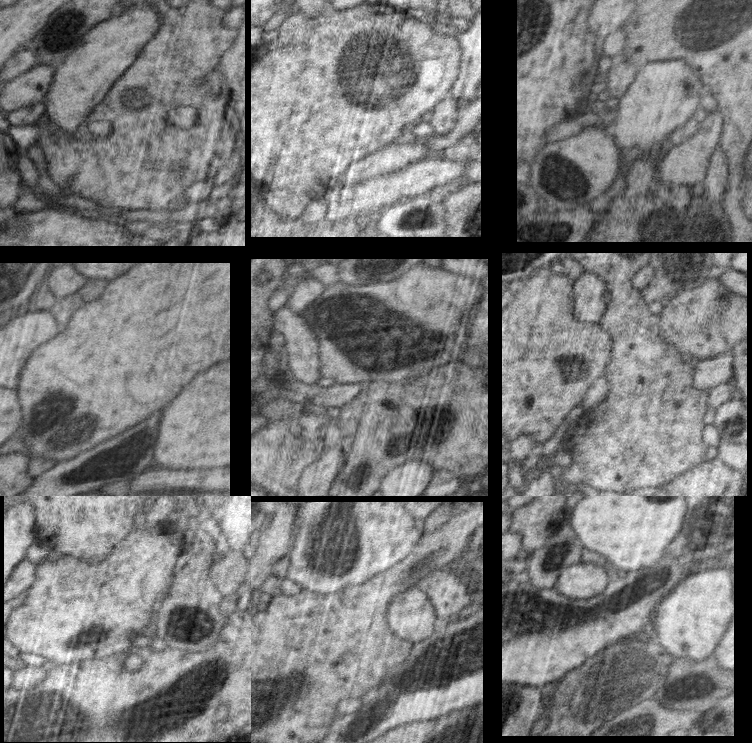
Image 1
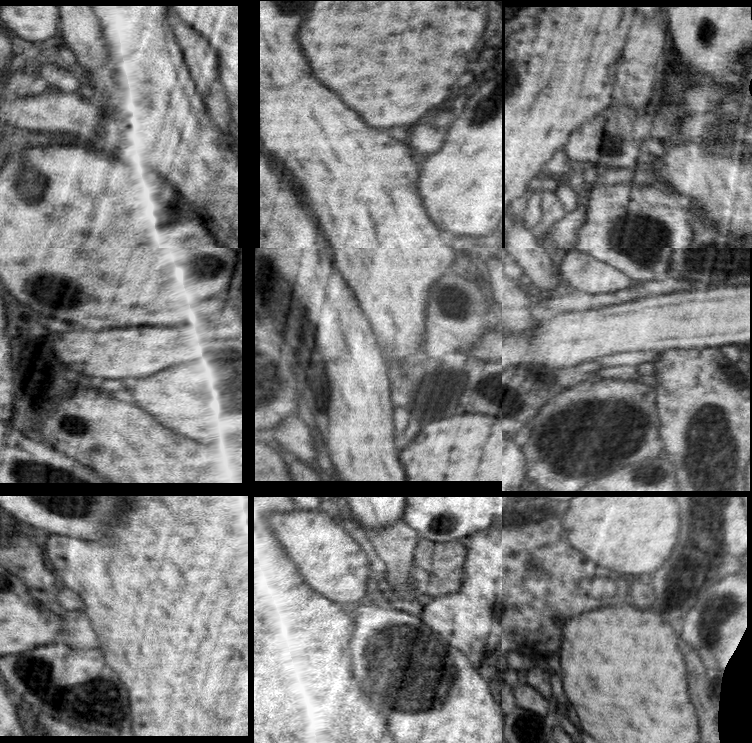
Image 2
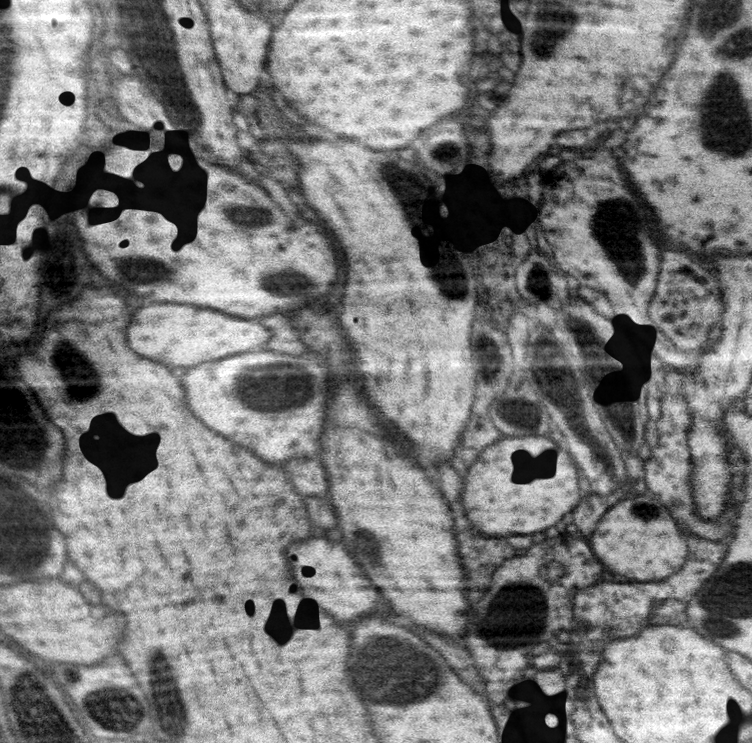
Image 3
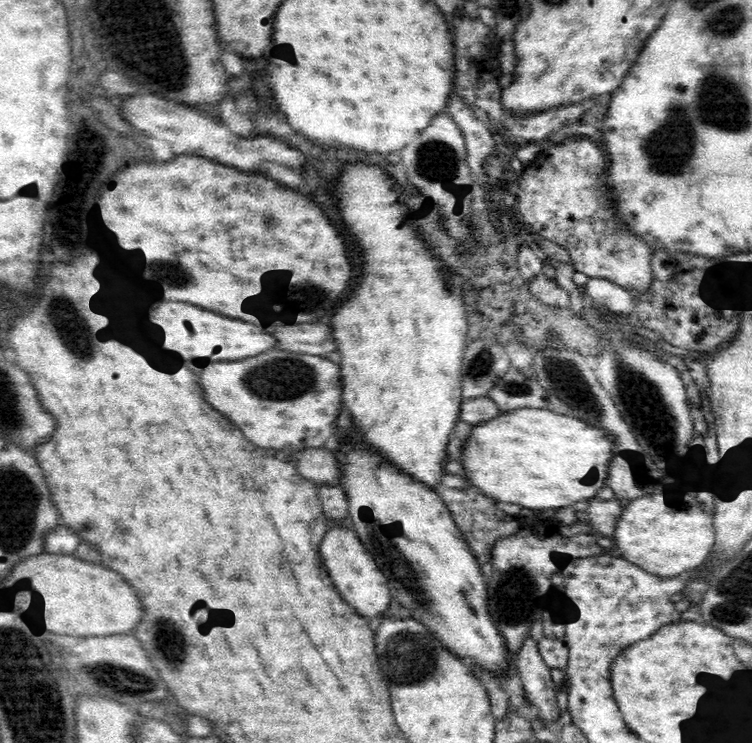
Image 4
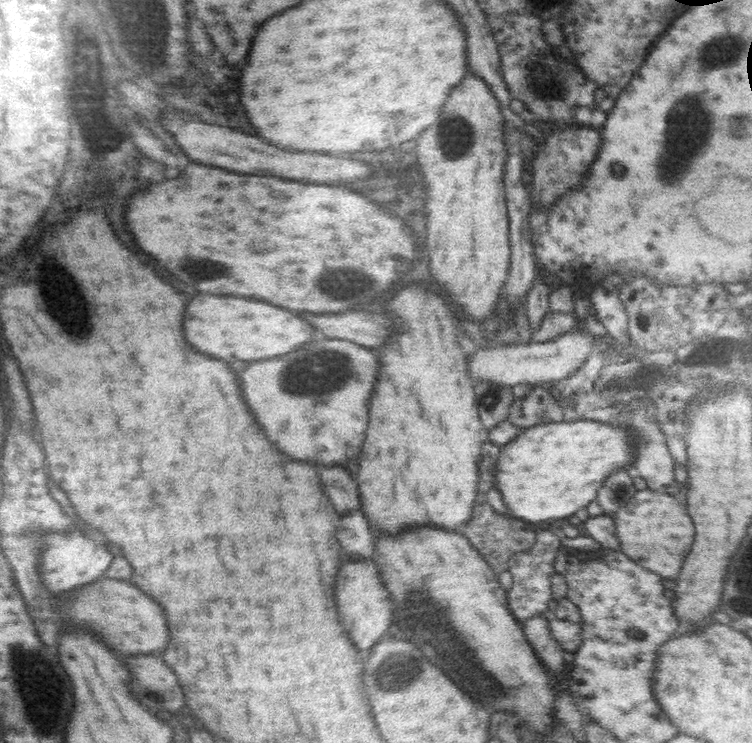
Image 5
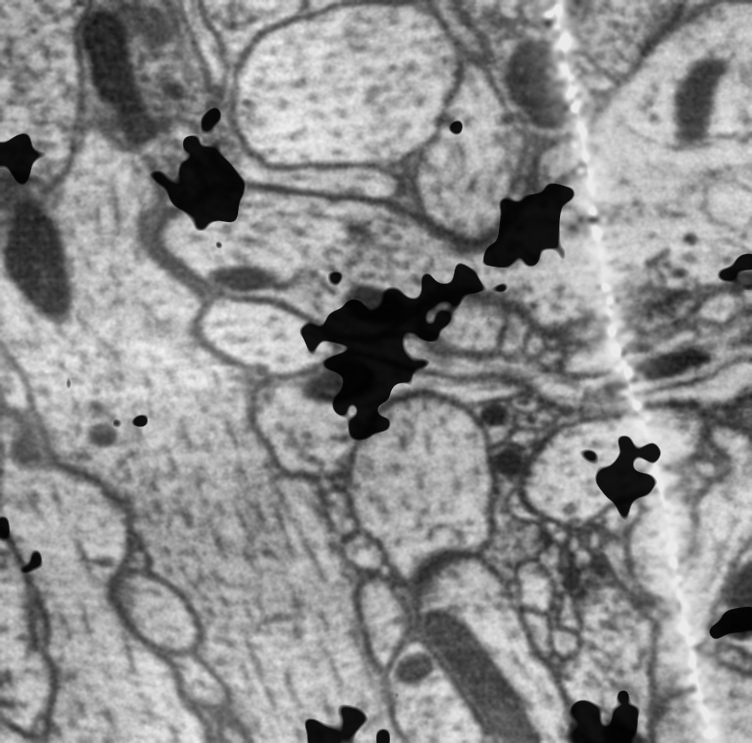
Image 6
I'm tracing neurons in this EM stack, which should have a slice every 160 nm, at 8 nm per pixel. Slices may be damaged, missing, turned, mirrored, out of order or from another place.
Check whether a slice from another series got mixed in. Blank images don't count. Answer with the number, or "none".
1

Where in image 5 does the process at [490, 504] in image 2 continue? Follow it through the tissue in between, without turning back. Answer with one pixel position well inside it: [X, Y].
[549, 473]

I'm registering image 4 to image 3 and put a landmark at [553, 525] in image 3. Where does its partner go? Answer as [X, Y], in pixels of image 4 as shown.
[551, 504]

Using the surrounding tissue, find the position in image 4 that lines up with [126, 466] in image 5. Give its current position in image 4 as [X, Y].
[106, 437]

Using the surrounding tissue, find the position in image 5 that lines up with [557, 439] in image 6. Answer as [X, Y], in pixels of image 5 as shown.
[550, 434]

